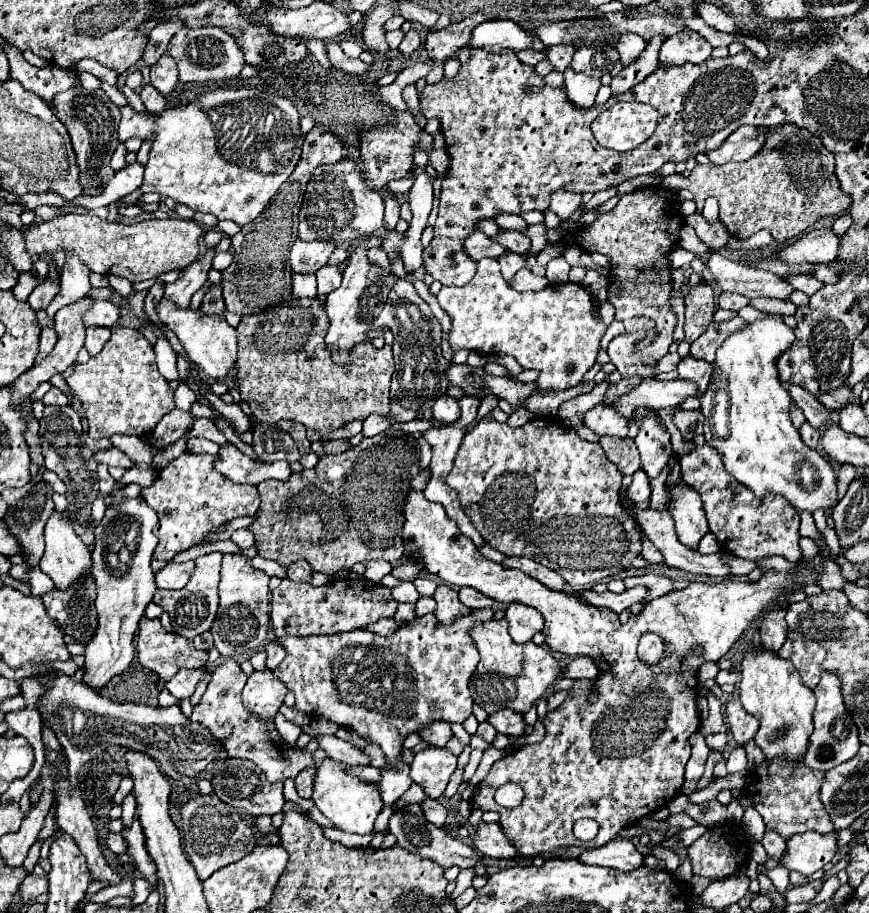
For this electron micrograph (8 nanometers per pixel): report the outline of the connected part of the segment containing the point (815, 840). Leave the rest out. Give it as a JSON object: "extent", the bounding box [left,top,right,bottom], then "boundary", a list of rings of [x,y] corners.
{"extent":[783,830,837,876],"boundary":[[[837,830],[833,834],[803,832],[787,842],[787,852],[783,856],[783,866],[803,876],[821,870],[837,854]]]}

